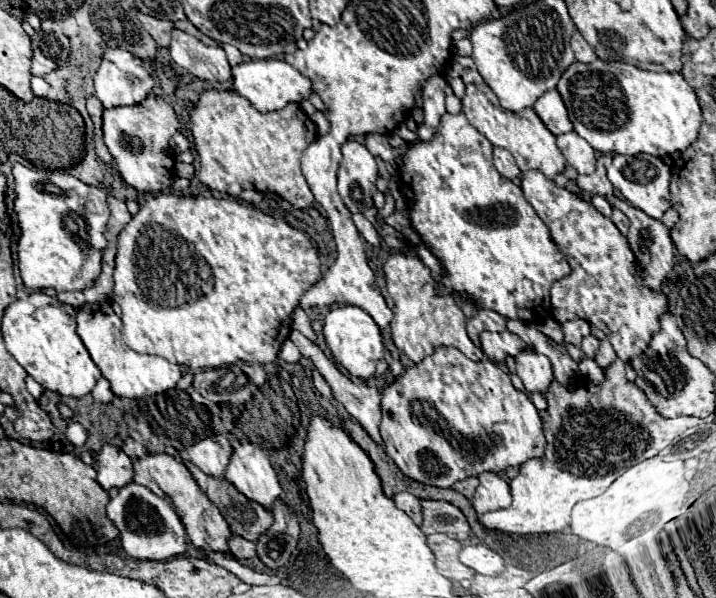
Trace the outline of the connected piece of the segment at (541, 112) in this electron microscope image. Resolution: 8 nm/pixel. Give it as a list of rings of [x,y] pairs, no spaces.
[[[550,90],[550,92],[542,94],[534,104],[534,112],[538,114],[538,118],[544,122],[544,126],[554,136],[572,130],[570,120],[568,120],[568,110],[566,110],[558,90]]]

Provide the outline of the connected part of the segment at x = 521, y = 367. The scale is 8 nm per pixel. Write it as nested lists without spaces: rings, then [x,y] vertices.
[[[532,348],[522,350],[522,354],[516,356],[518,364],[518,376],[524,382],[524,388],[528,392],[542,392],[546,394],[550,382],[554,380],[554,370],[550,360],[544,354],[534,352]]]

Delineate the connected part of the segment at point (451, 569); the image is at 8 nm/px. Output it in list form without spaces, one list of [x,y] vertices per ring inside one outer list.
[[[430,534],[428,536],[428,546],[436,556],[436,568],[442,576],[446,576],[448,580],[472,580],[474,578],[474,570],[464,566],[458,560],[458,554],[462,550],[462,544],[458,540],[448,538],[446,534]]]

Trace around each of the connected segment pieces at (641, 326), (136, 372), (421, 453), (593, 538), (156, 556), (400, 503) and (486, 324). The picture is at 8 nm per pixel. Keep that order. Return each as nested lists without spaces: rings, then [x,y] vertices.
[[[538,170],[522,172],[522,192],[540,218],[548,224],[560,252],[568,258],[572,272],[552,284],[552,314],[556,320],[582,318],[600,328],[614,346],[620,360],[630,362],[648,348],[652,334],[660,330],[660,318],[668,312],[668,296],[644,286],[638,262],[628,238],[616,224],[600,214],[592,202],[556,186]]]
[[[108,302],[100,304],[98,310],[90,314],[82,314],[80,310],[76,310],[78,336],[82,338],[86,350],[90,352],[94,364],[100,368],[102,376],[110,382],[112,392],[120,398],[142,398],[174,388],[176,382],[182,378],[182,368],[178,364],[168,362],[166,358],[134,352],[124,344],[120,328],[122,328],[122,320],[114,314],[112,304]]]
[[[438,346],[434,354],[410,366],[386,386],[382,396],[380,434],[384,438],[386,454],[408,478],[440,488],[452,488],[458,480],[478,476],[480,472],[500,474],[508,466],[520,466],[530,458],[544,458],[546,448],[542,418],[530,396],[516,390],[510,376],[488,358],[472,362],[452,346]]]
[[[654,456],[628,468],[598,498],[578,502],[572,508],[570,528],[576,536],[584,540],[620,552],[626,550],[626,542],[630,542],[630,536],[646,534],[646,530],[658,532],[658,528],[662,528],[666,522],[682,516],[688,492],[690,484],[684,476],[684,464],[676,460],[666,462],[660,456]]]
[[[130,482],[114,492],[106,514],[120,532],[124,552],[136,560],[168,560],[186,550],[186,530],[170,502],[136,482]]]
[[[402,492],[402,494],[394,494],[392,496],[392,500],[394,500],[394,504],[402,510],[402,512],[406,512],[418,526],[422,524],[422,512],[420,512],[420,500],[418,498],[414,498],[414,494],[410,494],[410,492]]]
[[[478,308],[478,312],[467,320],[467,333],[472,342],[479,346],[480,332],[504,332],[506,330],[506,318],[494,310]]]

